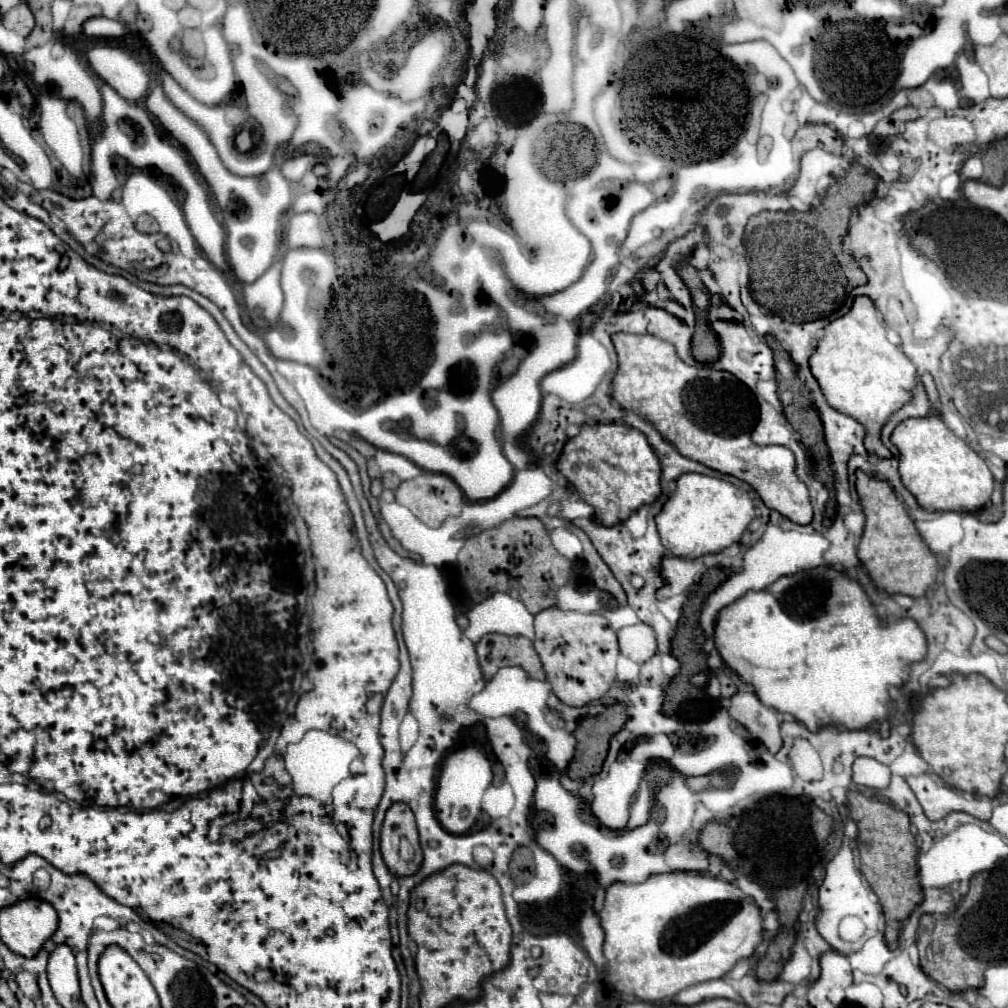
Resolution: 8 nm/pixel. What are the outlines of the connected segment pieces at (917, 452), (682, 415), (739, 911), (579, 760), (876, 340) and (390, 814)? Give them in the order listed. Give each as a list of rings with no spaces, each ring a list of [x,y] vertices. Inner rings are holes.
[[[931,413],[925,419],[905,419],[897,425],[891,435],[893,445],[899,449],[899,473],[903,475],[905,487],[919,499],[919,505],[929,511],[979,511],[993,493],[993,473],[989,471],[985,459],[977,455],[963,439],[953,435],[953,431],[941,421],[937,413]]]
[[[615,333],[613,337],[617,355],[619,355],[619,371],[613,381],[613,399],[627,411],[637,413],[645,421],[653,423],[667,441],[671,441],[677,451],[689,459],[695,459],[715,471],[733,475],[737,479],[747,481],[763,499],[769,509],[779,511],[783,517],[791,519],[799,525],[809,525],[813,521],[813,507],[809,501],[807,485],[795,473],[795,455],[787,447],[759,447],[751,441],[751,431],[759,419],[759,405],[753,393],[739,379],[727,371],[715,371],[709,367],[691,367],[683,363],[669,341],[663,341],[655,335],[631,335],[631,333]]]
[[[663,873],[643,883],[613,883],[605,895],[605,907],[599,913],[605,929],[607,981],[613,989],[635,995],[641,1001],[661,1001],[679,991],[727,975],[739,959],[749,959],[763,941],[763,917],[757,903],[735,883],[695,873]]]
[[[623,703],[611,705],[603,711],[603,719],[589,717],[579,723],[575,729],[577,749],[575,757],[567,769],[571,779],[585,779],[589,775],[597,775],[605,761],[609,739],[625,725],[627,709]]]
[[[857,297],[847,315],[825,327],[825,337],[819,341],[809,365],[823,387],[827,403],[837,411],[859,419],[859,423],[867,427],[865,449],[869,455],[885,459],[893,457],[881,443],[881,429],[889,417],[913,397],[917,369],[911,359],[887,339],[877,309],[869,297]]]
[[[393,803],[387,809],[383,829],[381,829],[381,853],[383,853],[387,867],[395,875],[411,875],[421,867],[423,853],[421,853],[421,847],[419,847],[415,815],[413,815],[413,811],[409,809],[407,803]],[[401,835],[405,835],[415,849],[415,855],[413,855],[411,861],[401,859],[401,855],[399,855]]]

